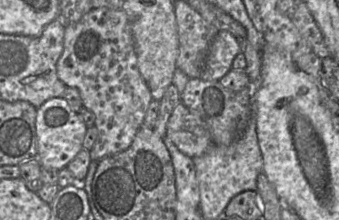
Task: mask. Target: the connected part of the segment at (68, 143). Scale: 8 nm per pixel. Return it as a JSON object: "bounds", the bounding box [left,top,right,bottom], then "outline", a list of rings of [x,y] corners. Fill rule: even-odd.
{"bounds":[36,97,88,170],"outline":[[[54,97],[44,102],[36,113],[37,159],[46,169],[61,170],[83,149],[83,140],[88,127],[79,113],[72,110],[63,97]]]}

